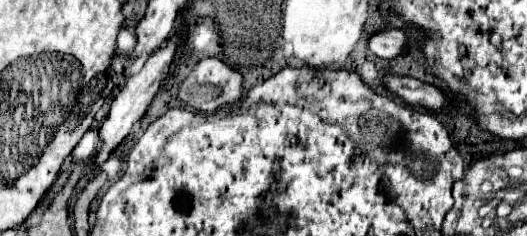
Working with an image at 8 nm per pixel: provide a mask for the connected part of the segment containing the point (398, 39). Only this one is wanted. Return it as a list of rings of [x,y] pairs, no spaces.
[[[382,30],[382,32],[376,32],[368,38],[368,48],[378,58],[390,60],[402,52],[404,40],[406,40],[406,36],[402,30]]]

